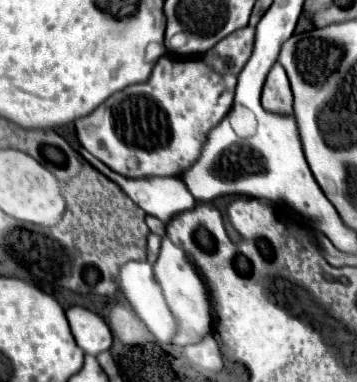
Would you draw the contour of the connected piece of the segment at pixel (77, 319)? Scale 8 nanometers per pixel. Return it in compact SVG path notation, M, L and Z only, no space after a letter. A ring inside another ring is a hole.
M71 306L67 310L67 320L71 324L71 332L77 340L77 346L85 354L97 356L111 348L111 342L113 342L111 330L107 322L95 312L81 306Z

